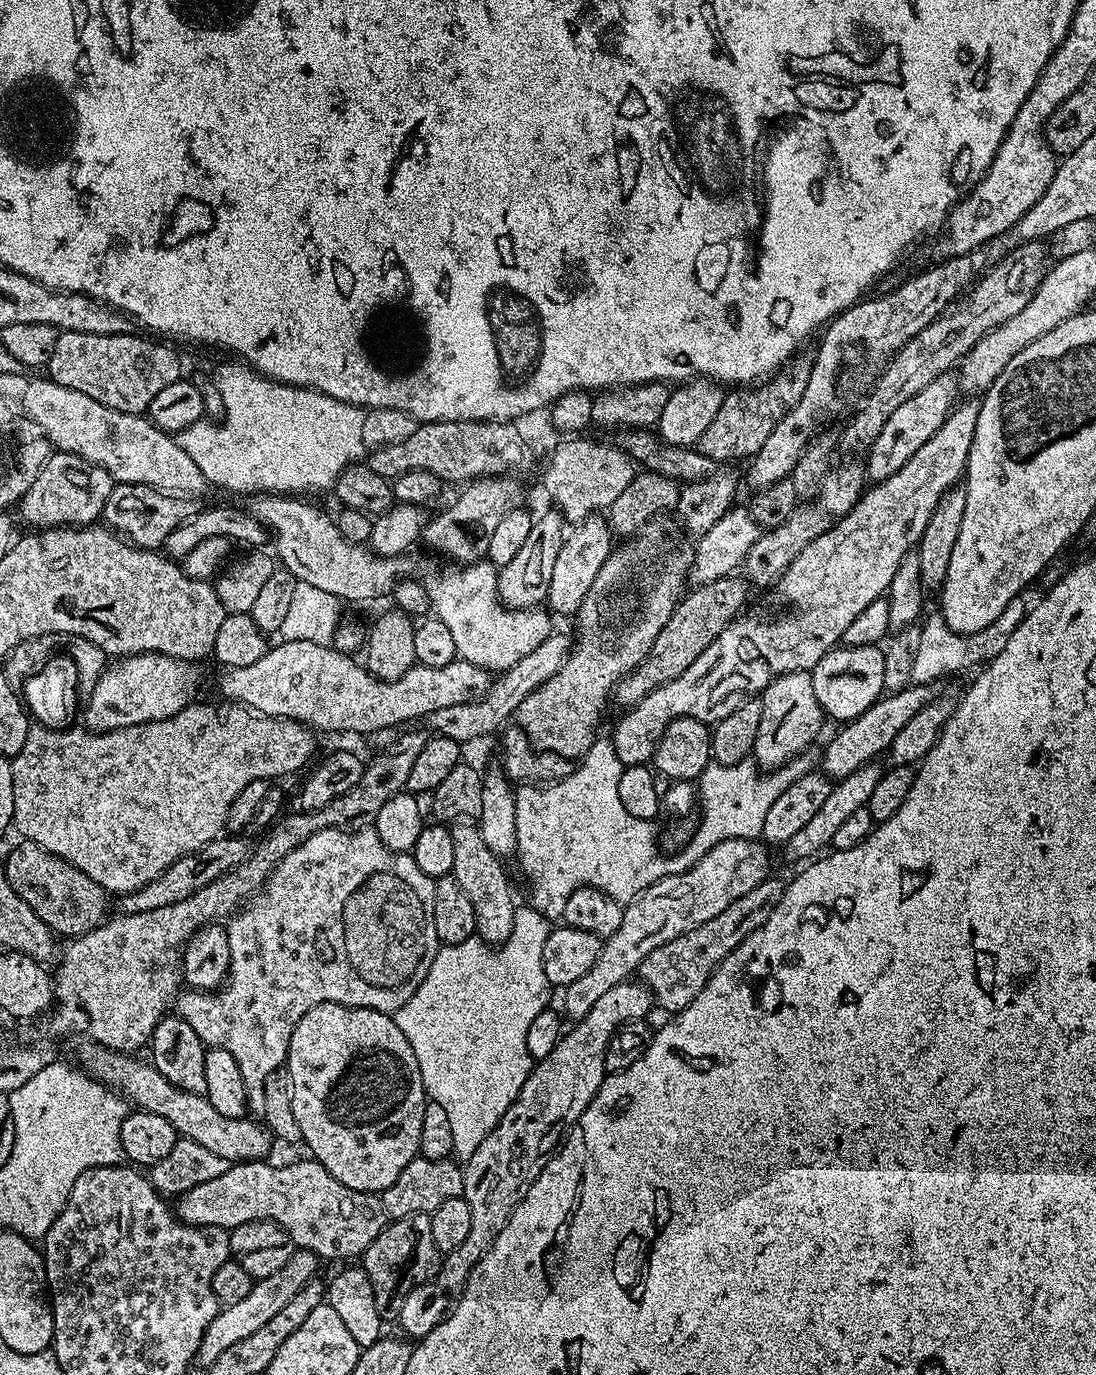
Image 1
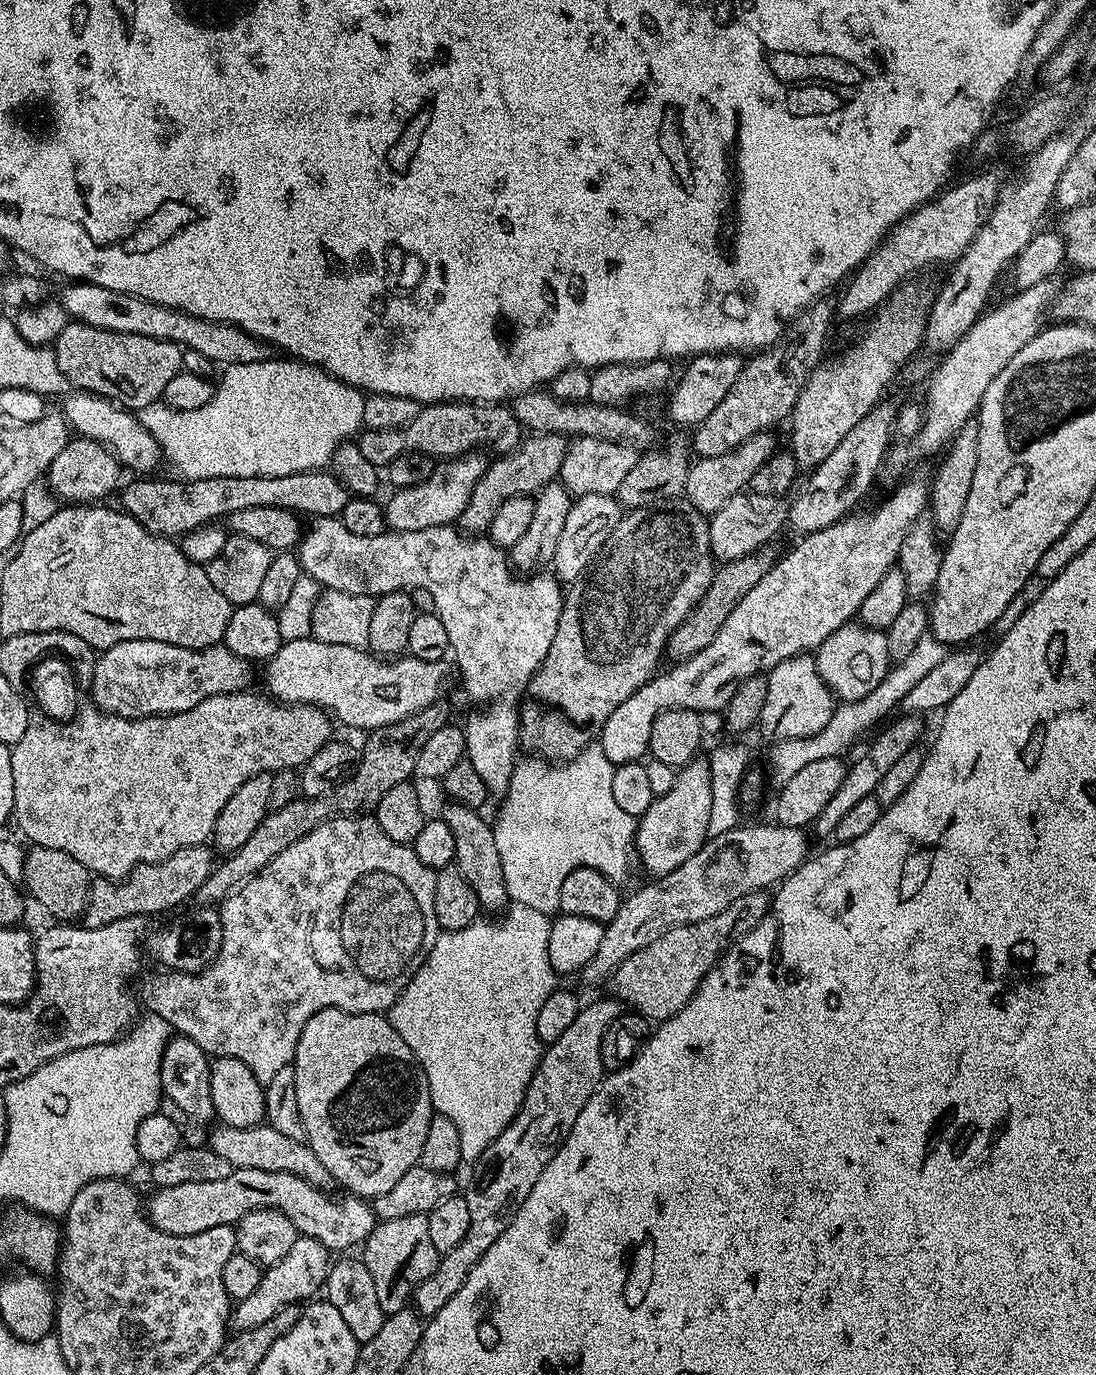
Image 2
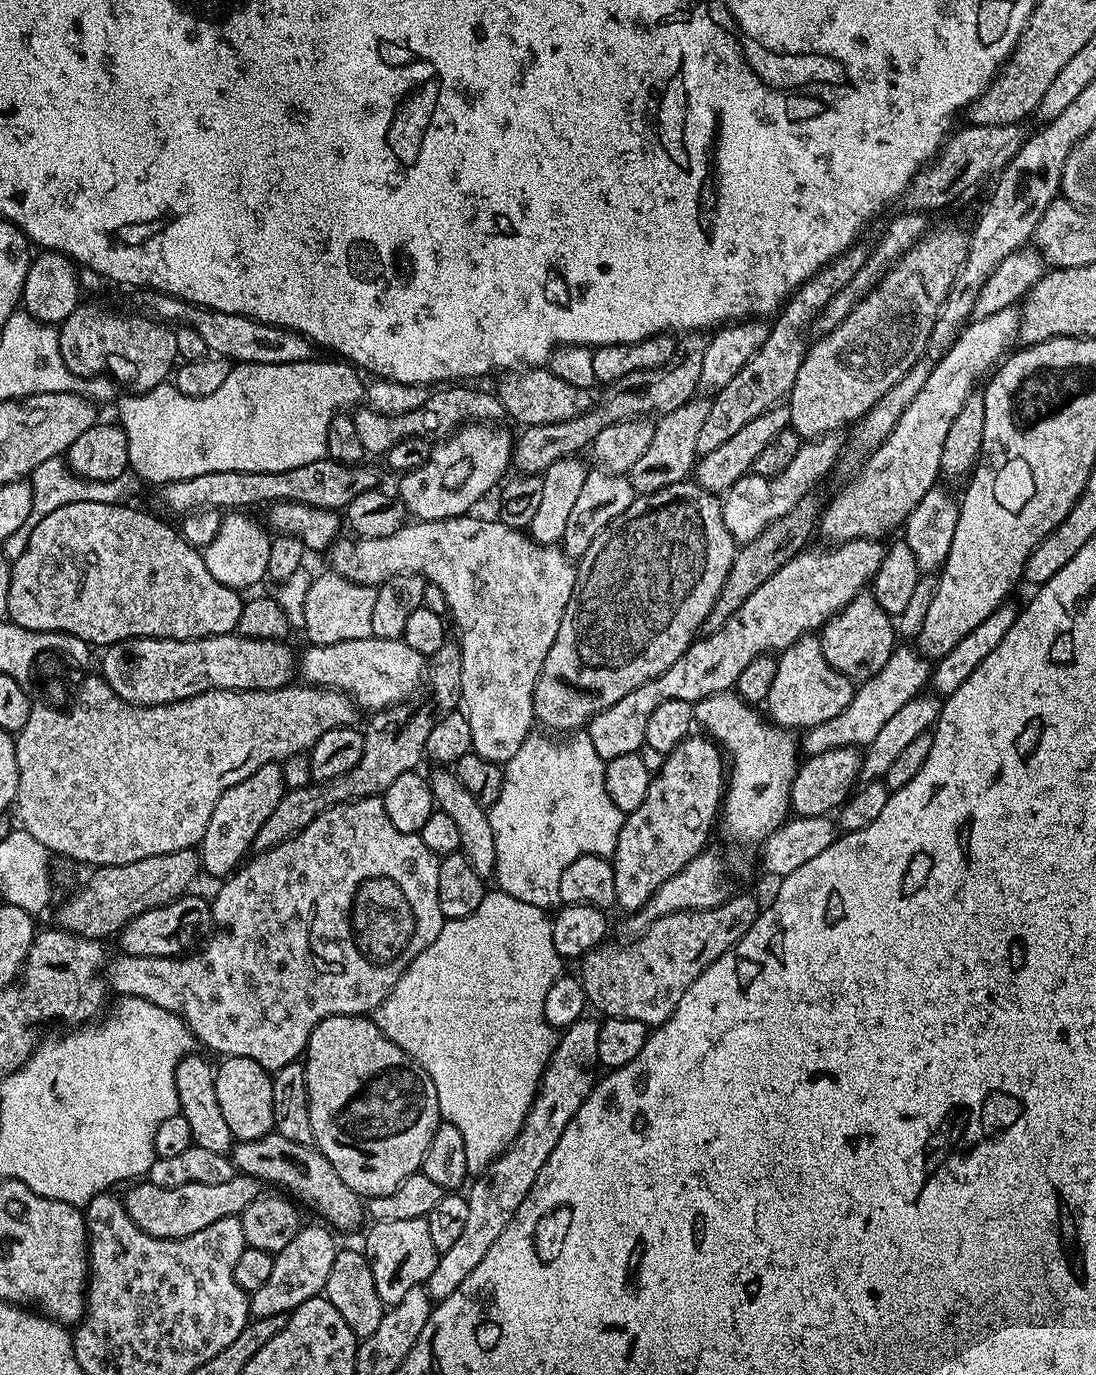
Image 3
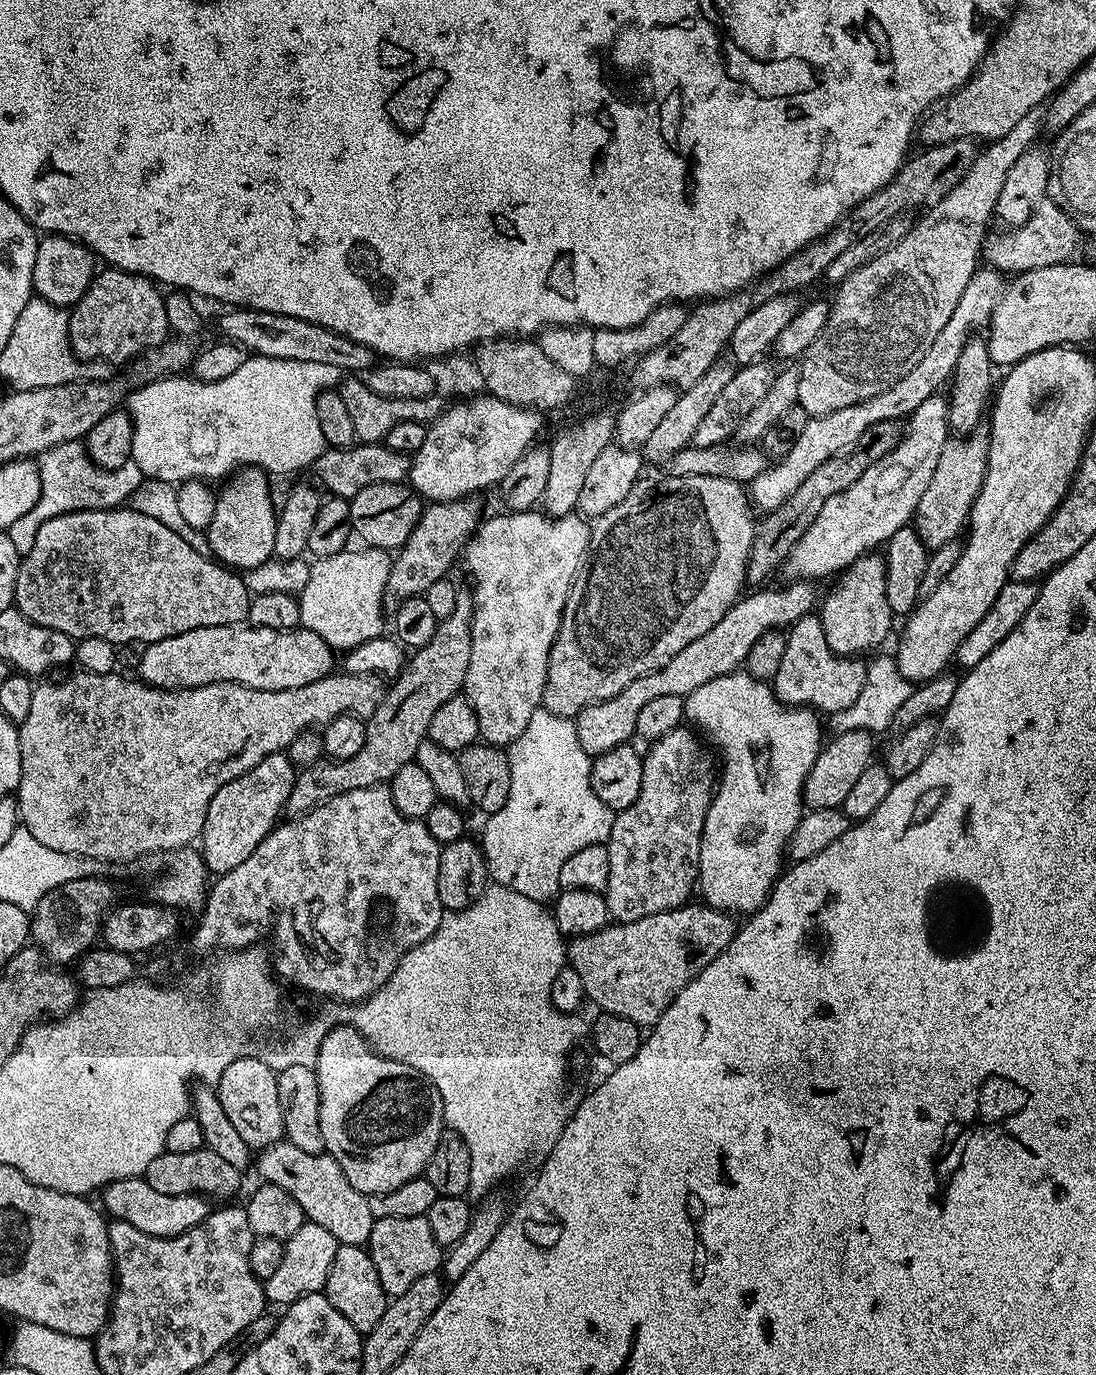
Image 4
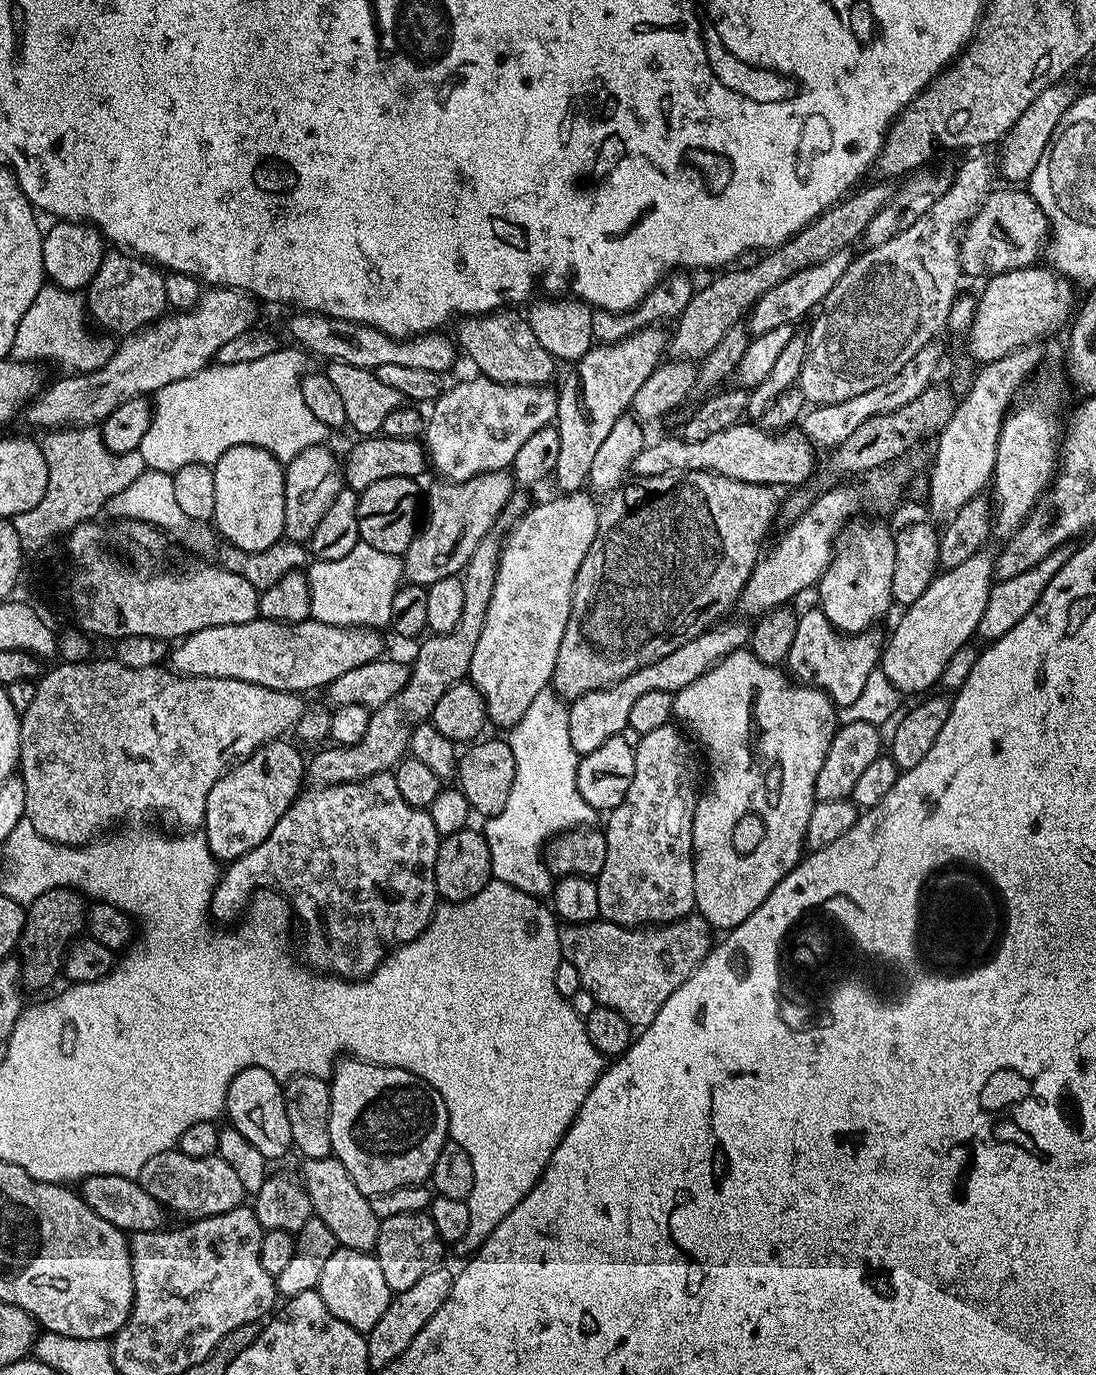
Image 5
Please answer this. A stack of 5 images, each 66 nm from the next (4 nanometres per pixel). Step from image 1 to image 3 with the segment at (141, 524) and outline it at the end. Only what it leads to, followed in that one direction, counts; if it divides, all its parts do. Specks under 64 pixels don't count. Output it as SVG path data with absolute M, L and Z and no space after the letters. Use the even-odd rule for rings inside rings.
M315 460L306 466L294 466L294 470L281 472L239 472L238 470L214 470L214 474L198 474L194 478L175 480L159 489L160 504L176 518L183 518L197 508L221 510L250 510L254 504L271 506L277 502L309 504L312 508L347 509L358 494L373 491L379 484L380 472L367 464L343 464L337 460Z

